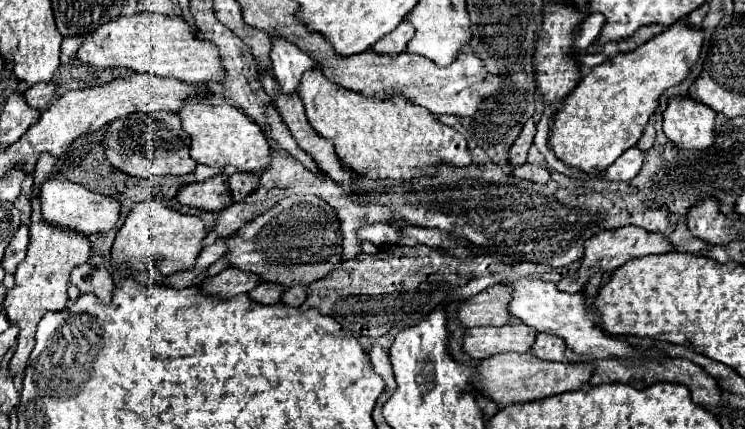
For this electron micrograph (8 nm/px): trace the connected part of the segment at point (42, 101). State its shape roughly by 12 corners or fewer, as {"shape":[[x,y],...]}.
{"shape":[[37,84],[25,90],[31,108],[43,110],[55,96],[57,84]]}

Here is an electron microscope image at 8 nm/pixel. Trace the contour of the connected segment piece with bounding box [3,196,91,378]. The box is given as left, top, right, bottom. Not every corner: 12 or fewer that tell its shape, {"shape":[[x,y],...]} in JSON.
{"shape":[[31,198],[31,240],[3,310],[19,326],[9,364],[25,372],[45,312],[67,306],[69,274],[89,260],[83,234],[55,230]]}

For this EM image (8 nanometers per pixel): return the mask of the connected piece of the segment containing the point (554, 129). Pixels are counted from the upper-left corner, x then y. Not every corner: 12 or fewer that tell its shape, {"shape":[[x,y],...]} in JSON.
{"shape":[[675,22],[591,68],[549,148],[585,174],[633,148],[703,30]]}

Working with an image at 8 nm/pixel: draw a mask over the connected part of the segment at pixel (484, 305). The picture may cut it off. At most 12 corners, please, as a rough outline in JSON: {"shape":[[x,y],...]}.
{"shape":[[491,286],[459,304],[465,328],[503,326],[511,288]]}

